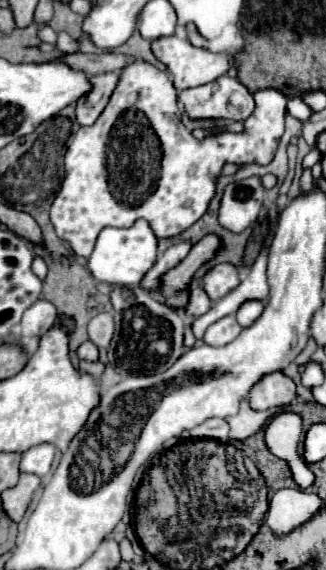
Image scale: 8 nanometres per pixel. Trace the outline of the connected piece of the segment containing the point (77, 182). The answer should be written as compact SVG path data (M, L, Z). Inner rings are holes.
M144 60L130 62L120 72L120 82L100 118L92 126L82 126L68 144L64 156L66 178L50 210L50 220L58 238L68 242L78 256L88 258L100 230L106 226L128 228L136 220L144 218L150 222L150 228L158 238L172 238L182 234L208 210L208 204L216 194L216 182L224 164L230 162L242 168L248 164L264 166L272 162L278 142L284 134L286 96L270 88L258 90L254 98L256 110L248 120L244 120L242 132L218 132L206 136L204 140L196 140L182 124L176 88L170 76Z

